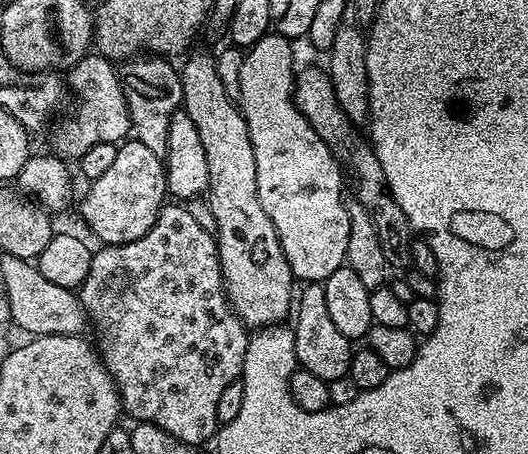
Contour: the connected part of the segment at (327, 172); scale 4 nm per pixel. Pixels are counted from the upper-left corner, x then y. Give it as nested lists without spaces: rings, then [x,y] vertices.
[[[255,50],[253,53],[255,55],[250,55],[246,59],[247,67],[242,71],[242,80],[238,83],[238,95],[236,91],[236,99],[242,108],[242,116],[246,118],[246,125],[250,130],[250,140],[252,141],[252,153],[256,157],[256,189],[258,190],[258,196],[260,197],[260,205],[264,205],[264,213],[268,213],[268,217],[272,221],[272,225],[276,229],[276,233],[280,237],[280,245],[284,249],[284,257],[288,261],[290,266],[290,271],[294,275],[295,280],[298,281],[325,281],[329,275],[336,273],[336,269],[340,269],[346,261],[346,250],[348,249],[348,213],[346,212],[346,203],[344,198],[342,199],[342,175],[344,176],[343,168],[340,166],[337,159],[334,158],[334,154],[328,149],[328,145],[322,138],[316,133],[316,129],[312,129],[312,125],[304,117],[304,113],[300,113],[300,109],[294,103],[294,84],[296,82],[296,66],[294,67],[294,59],[286,51],[258,51]]]

